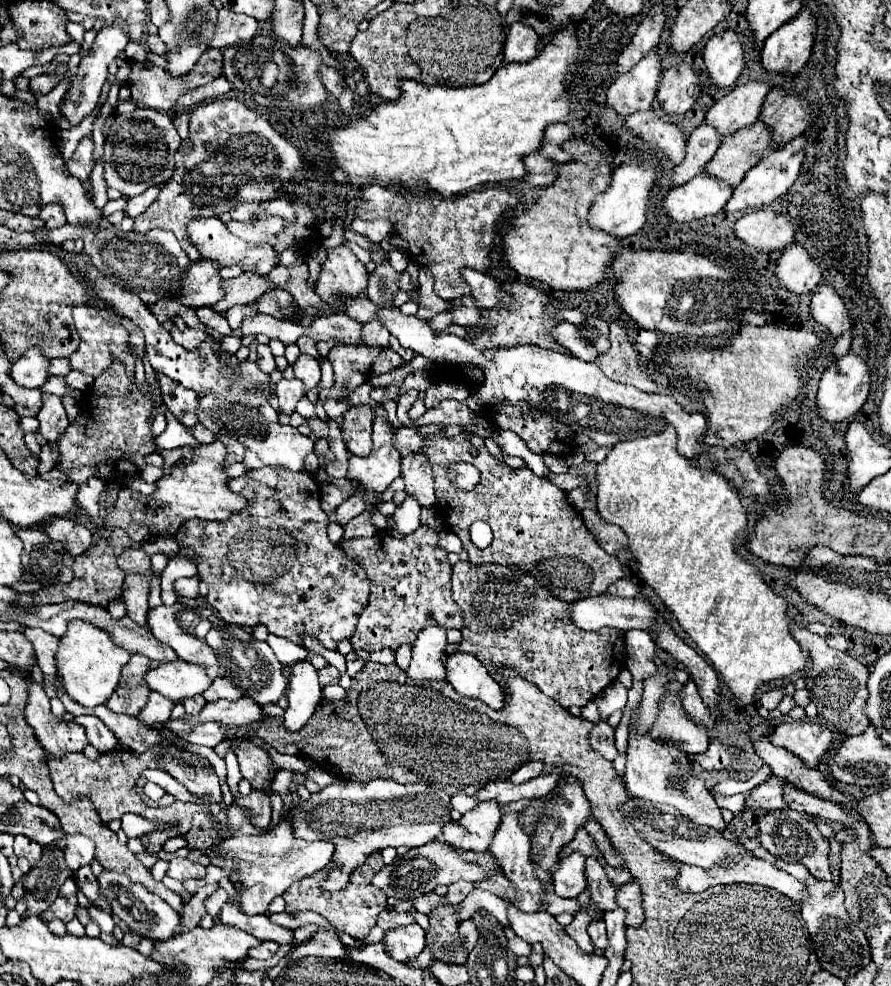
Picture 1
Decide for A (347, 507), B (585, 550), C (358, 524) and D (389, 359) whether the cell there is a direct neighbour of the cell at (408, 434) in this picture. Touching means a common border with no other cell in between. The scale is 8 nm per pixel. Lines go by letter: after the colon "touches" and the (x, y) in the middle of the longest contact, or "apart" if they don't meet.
A: apart
B: touches (423, 445)
C: apart
D: apart

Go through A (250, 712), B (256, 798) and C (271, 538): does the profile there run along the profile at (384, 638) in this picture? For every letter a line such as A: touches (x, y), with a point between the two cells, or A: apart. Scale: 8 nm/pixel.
A: apart
B: apart
C: touches (366, 579)

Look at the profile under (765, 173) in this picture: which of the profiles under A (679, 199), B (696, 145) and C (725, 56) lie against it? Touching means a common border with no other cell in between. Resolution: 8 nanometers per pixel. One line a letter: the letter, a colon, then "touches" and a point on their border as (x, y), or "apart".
A: touches (727, 200)
B: apart
C: apart

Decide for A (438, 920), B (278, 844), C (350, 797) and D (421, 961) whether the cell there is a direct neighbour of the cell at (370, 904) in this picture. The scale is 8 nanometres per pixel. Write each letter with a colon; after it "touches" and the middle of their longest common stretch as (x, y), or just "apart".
A: apart
B: touches (304, 878)
C: touches (349, 877)
D: apart

